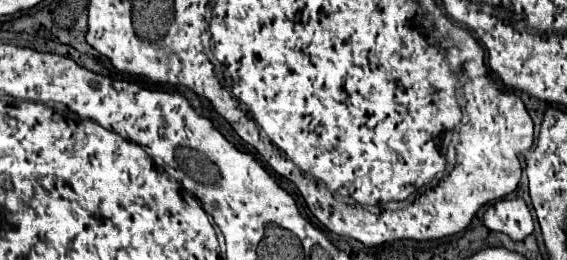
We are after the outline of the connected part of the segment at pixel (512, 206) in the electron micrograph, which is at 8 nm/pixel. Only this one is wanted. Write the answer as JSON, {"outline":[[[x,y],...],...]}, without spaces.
{"outline":[[[521,198],[497,200],[485,210],[483,224],[493,232],[507,234],[515,242],[533,234],[533,218]]]}

